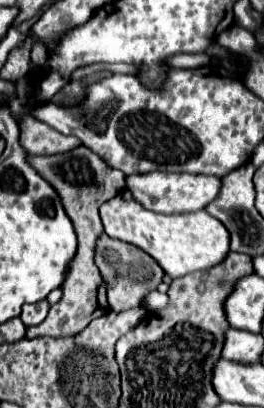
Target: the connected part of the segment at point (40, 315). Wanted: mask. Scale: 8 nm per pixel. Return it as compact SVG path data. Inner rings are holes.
M43 299L33 305L23 305L21 319L27 327L31 327L31 325L39 325L47 317L47 313L49 313L49 303L47 303L47 299Z

